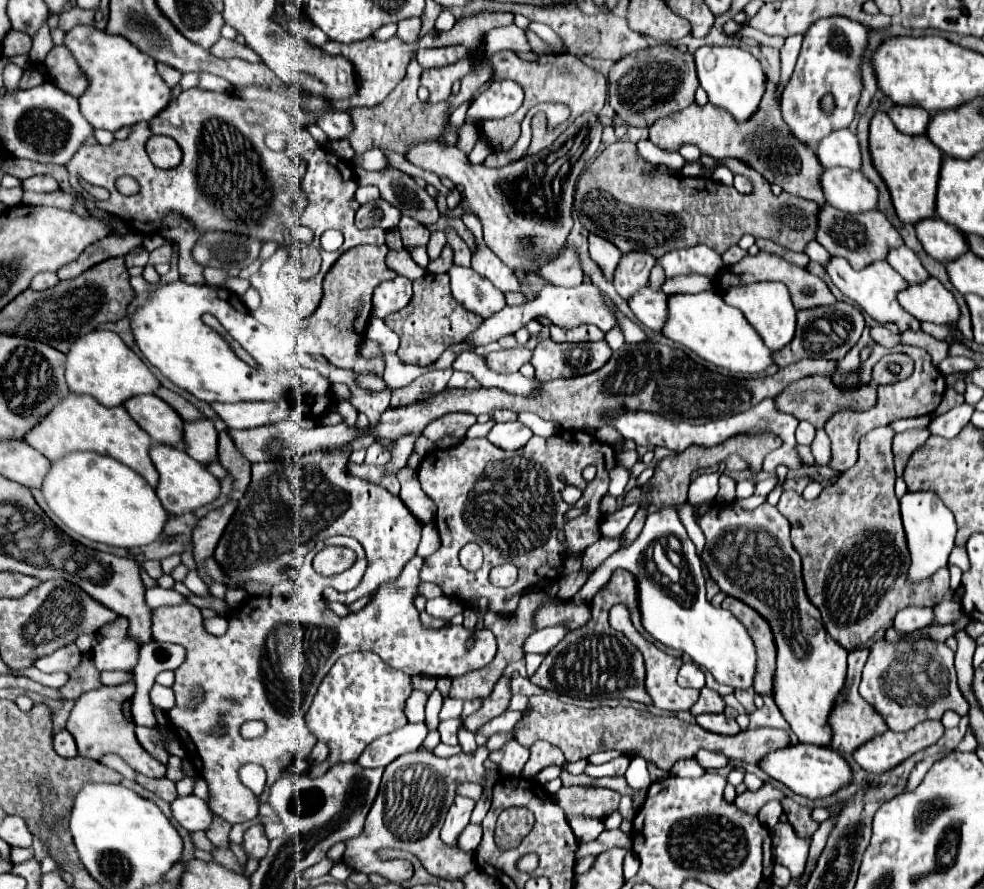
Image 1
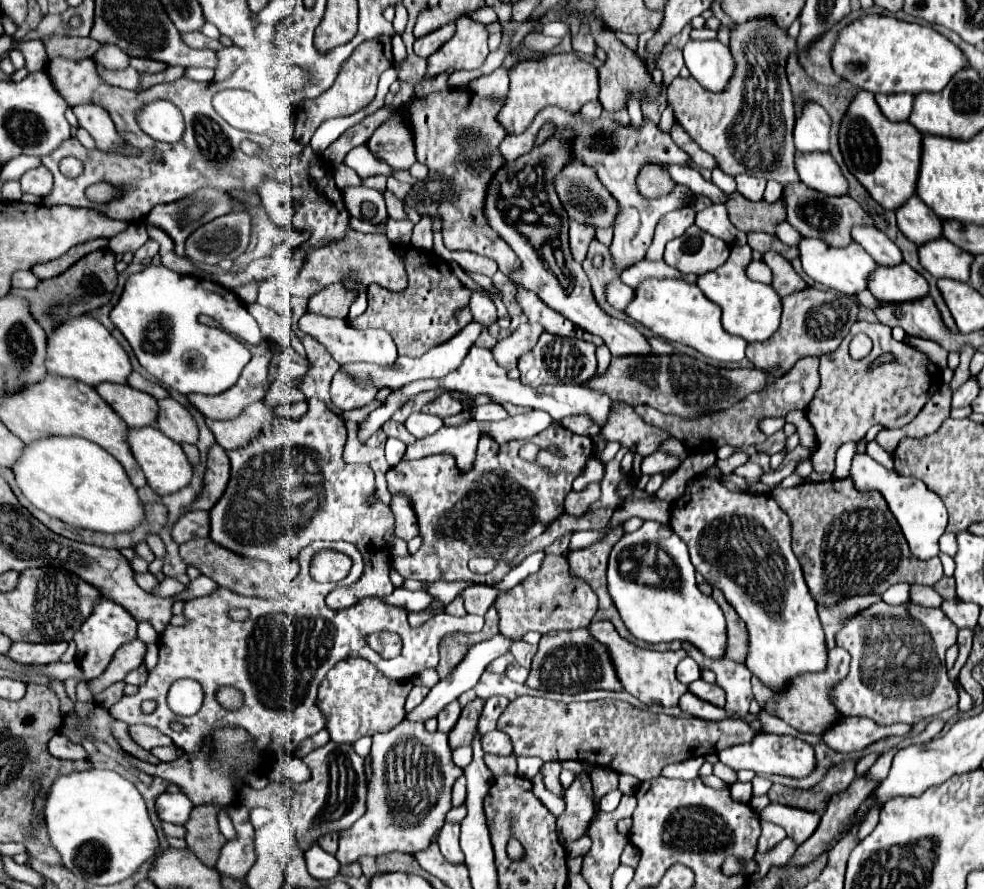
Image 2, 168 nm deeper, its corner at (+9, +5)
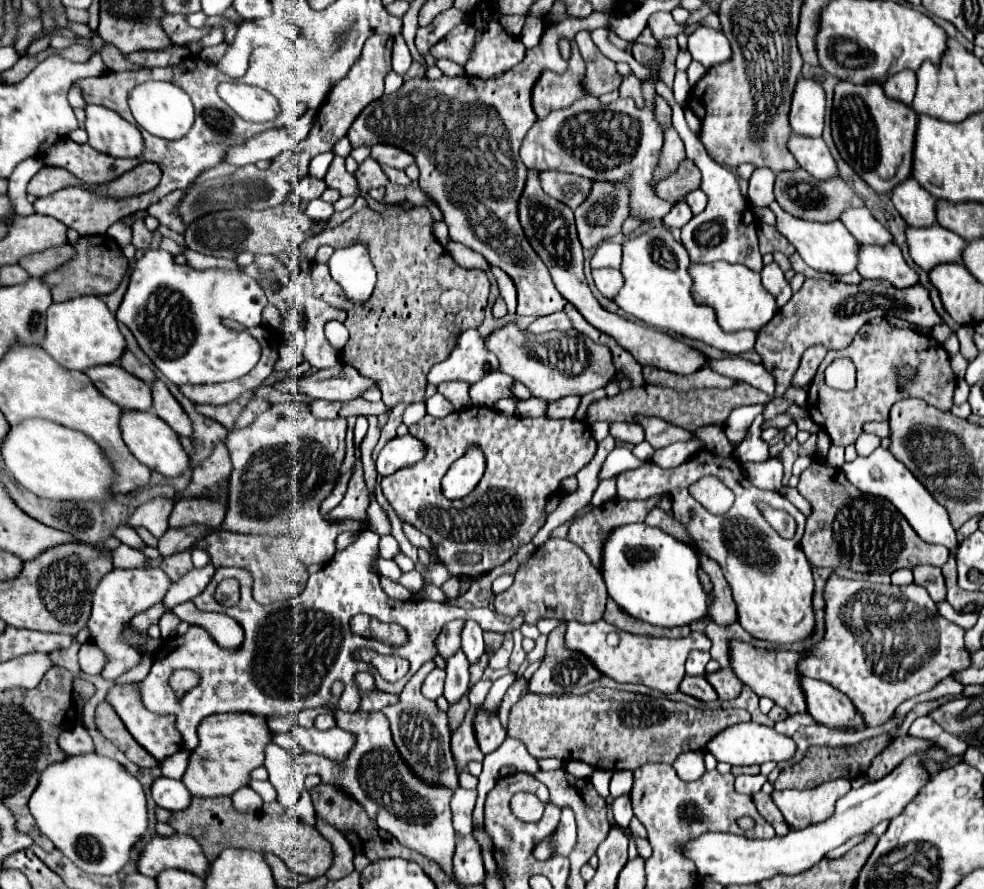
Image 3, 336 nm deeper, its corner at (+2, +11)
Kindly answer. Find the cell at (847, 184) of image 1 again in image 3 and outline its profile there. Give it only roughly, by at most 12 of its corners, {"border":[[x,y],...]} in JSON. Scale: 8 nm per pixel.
{"border":[[788,138],[800,168],[818,180],[838,176],[822,138]]}

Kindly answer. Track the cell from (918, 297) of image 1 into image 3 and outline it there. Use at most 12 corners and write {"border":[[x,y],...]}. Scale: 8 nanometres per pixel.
{"border":[[862,244],[862,278],[896,288],[918,282],[896,244]]}

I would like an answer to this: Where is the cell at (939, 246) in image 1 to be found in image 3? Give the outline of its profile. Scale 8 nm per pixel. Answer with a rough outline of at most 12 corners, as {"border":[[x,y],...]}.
{"border":[[910,176],[892,204],[910,226],[936,222],[936,198]]}

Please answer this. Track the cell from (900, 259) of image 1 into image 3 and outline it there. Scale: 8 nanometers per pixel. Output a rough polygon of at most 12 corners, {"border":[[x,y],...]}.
{"border":[[850,208],[840,222],[860,244],[890,244],[890,232],[868,208]]}

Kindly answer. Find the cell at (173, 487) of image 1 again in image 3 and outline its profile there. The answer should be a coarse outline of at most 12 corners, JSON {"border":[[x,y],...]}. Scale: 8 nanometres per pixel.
{"border":[[122,410],[120,430],[138,462],[180,476],[188,454],[154,412]]}

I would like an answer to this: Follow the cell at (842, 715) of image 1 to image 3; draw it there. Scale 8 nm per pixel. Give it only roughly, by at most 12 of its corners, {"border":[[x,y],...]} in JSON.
{"border":[[730,640],[730,668],[788,714],[806,712],[798,652]]}

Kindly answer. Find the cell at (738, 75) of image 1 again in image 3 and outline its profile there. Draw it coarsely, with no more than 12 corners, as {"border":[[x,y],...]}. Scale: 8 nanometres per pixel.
{"border":[[698,26],[688,36],[692,58],[706,68],[732,54],[720,30]]}

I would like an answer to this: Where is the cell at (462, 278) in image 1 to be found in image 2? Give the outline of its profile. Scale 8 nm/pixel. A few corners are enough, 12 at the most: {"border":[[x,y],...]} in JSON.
{"border":[[471,290],[469,308],[475,320],[497,320],[495,302]]}

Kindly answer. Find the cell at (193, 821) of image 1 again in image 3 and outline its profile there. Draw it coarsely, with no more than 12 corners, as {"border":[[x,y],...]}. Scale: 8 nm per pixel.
{"border":[[160,776],[152,798],[174,812],[190,804],[192,794],[180,780]]}

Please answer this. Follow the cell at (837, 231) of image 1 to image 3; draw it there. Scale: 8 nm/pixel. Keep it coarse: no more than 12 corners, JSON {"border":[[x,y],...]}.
{"border":[[802,168],[776,174],[780,208],[832,222],[864,206],[842,178],[816,180]]}

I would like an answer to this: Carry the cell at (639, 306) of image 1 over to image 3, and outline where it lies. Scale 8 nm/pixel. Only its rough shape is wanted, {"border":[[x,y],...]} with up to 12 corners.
{"border":[[592,270],[600,294],[614,298],[624,284],[620,270]]}

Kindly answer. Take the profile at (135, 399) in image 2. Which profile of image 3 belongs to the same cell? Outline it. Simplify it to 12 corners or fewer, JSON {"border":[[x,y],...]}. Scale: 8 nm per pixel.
{"border":[[118,364],[84,370],[124,410],[150,410],[146,382]]}

